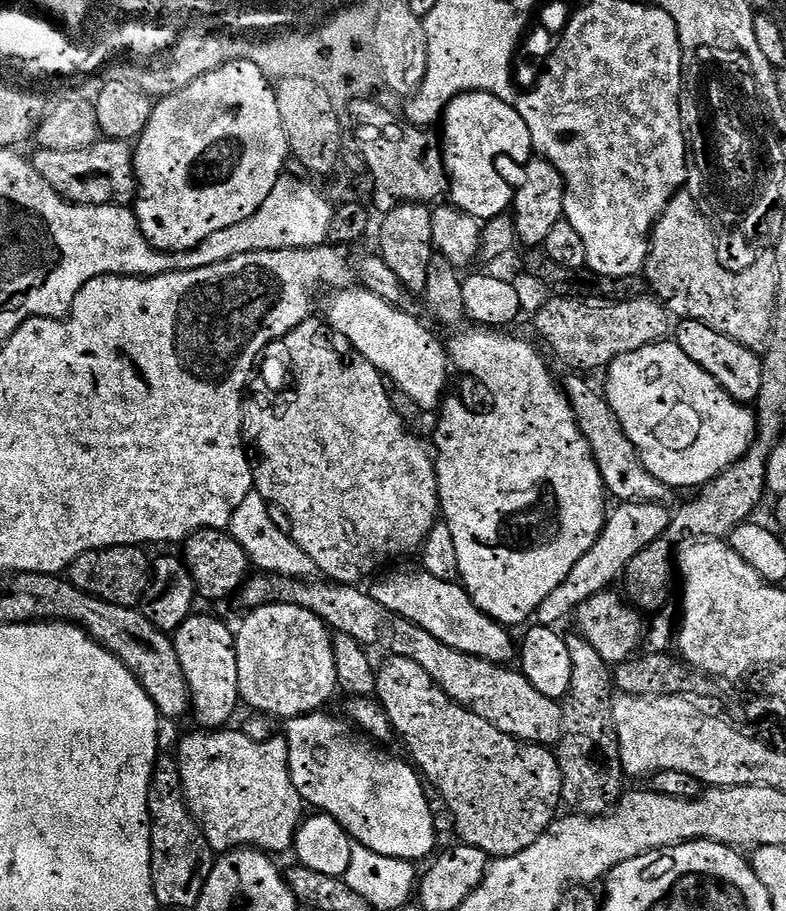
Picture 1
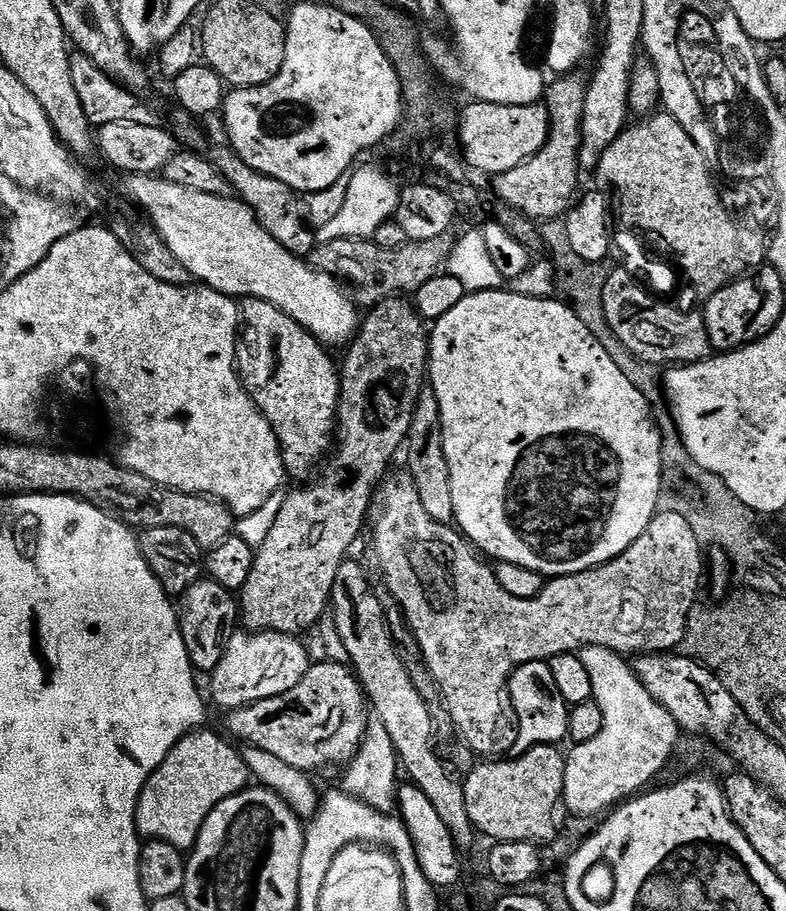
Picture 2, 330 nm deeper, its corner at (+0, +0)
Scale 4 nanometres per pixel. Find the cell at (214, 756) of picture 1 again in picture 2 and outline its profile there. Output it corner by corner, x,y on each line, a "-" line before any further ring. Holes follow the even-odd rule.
204,730
182,737
146,782
136,807
136,830
141,837
191,850
209,814
226,798
249,787
248,764
240,757
241,749
227,739
219,740
212,732
200,731

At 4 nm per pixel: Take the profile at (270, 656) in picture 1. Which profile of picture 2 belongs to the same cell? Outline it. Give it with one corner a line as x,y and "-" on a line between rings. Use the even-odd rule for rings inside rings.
237,631
228,639
228,647
224,650
222,662
210,674
212,680
212,700
223,710
242,708
250,704
256,704
260,700
269,700
275,696
281,696
283,692
289,692
308,673
310,659
308,652
299,644
297,637
282,632
254,632

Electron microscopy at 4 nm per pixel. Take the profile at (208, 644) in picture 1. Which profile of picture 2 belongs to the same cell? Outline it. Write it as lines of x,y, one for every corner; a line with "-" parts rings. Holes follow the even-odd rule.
201,578
188,587
178,604
180,633
186,642
193,669
200,674
211,674
222,662
228,639
238,624
238,600
227,588
211,578
-
181,603
181,604
180,604
-
233,627
233,628
232,628

